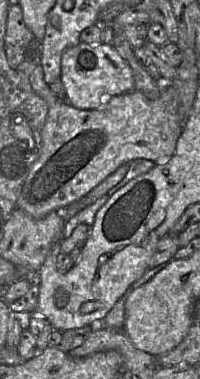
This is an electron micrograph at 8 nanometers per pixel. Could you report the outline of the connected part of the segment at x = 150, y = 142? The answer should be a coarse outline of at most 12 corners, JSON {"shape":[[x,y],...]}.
{"shape":[[134,90],[98,109],[56,97],[16,208],[42,219],[123,164],[160,165],[183,125],[178,94]]}

